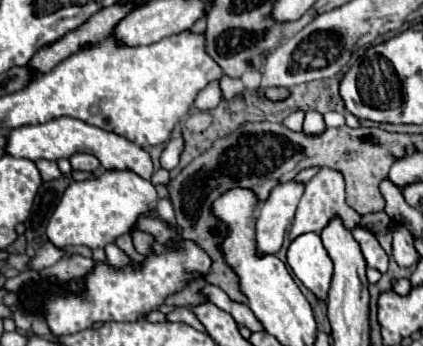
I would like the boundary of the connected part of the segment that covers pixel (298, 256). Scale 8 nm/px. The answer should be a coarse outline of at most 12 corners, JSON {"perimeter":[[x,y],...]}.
{"perimeter":[[320,235],[288,249],[288,265],[318,301],[326,301],[332,261]]}

